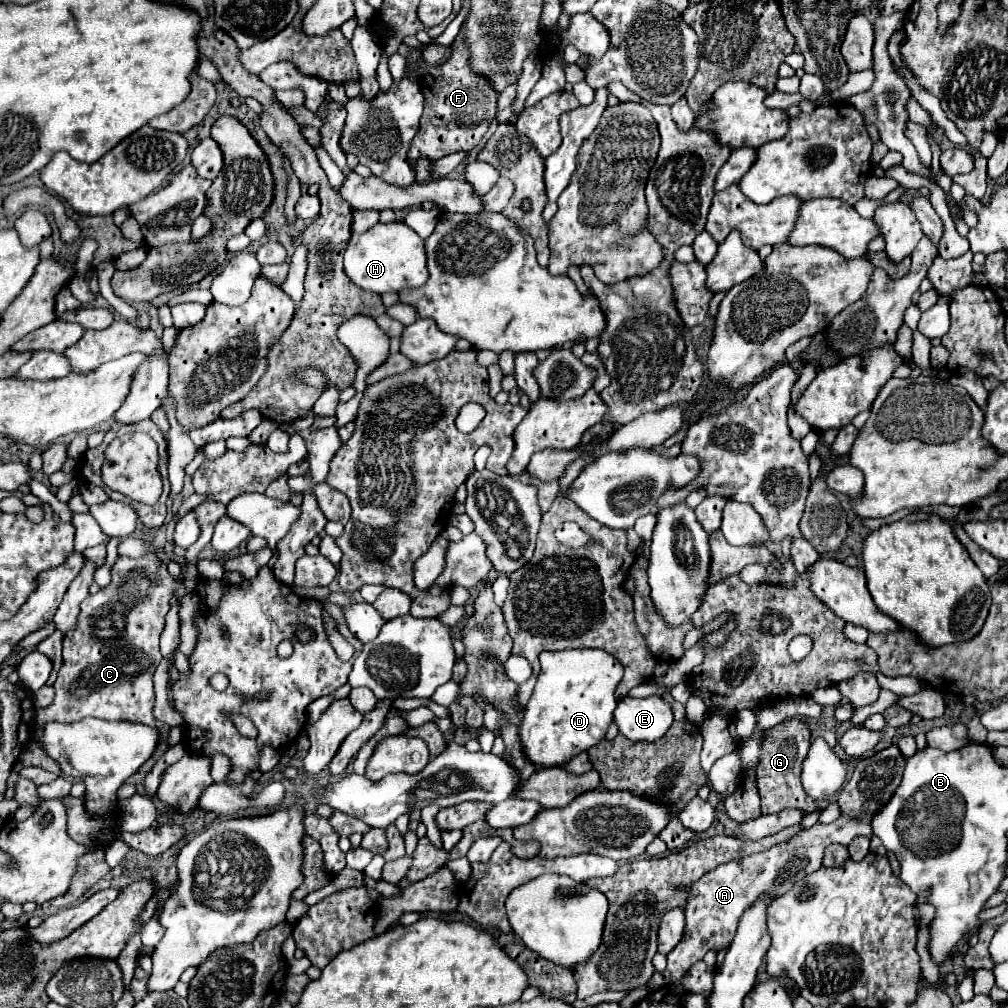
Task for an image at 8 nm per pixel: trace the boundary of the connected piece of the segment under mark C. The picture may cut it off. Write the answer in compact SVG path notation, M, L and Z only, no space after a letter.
M147 553L141 559L119 555L111 569L111 583L83 601L79 627L65 633L63 667L53 685L55 701L41 709L37 719L73 723L97 717L155 725L151 677L161 661L159 635L165 627L173 593L179 593L181 601L195 589L175 585L175 579L155 553Z

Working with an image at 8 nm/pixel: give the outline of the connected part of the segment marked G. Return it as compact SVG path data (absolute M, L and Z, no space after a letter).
M801 719L781 721L773 729L765 731L757 765L757 789L761 795L763 815L777 813L787 807L801 809L801 803L815 803L799 783L791 785L791 781L799 781L801 763L807 757L807 751L809 751L809 727Z

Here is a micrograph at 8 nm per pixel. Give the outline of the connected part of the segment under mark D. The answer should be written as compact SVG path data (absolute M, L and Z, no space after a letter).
M601 649L543 651L537 685L523 711L519 741L525 757L537 769L563 769L575 755L599 745L617 707L615 687L623 677L623 667L613 655Z

